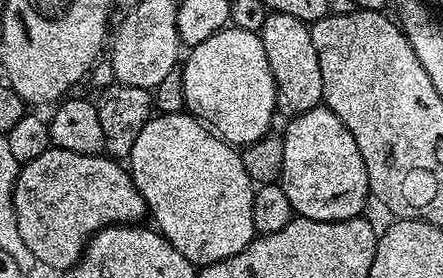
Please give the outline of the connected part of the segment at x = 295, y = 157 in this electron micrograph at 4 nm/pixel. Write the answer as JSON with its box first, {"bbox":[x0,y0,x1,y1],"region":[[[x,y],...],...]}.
{"bbox":[281,106,369,222],"region":[[[320,106],[302,112],[299,116],[290,117],[286,123],[287,129],[282,129],[281,132],[285,146],[281,183],[285,190],[285,198],[289,198],[292,213],[305,220],[321,222],[352,220],[353,217],[360,215],[367,200],[369,201],[367,171],[361,158],[361,150],[357,150],[357,142],[353,142],[353,134],[349,134],[345,122],[341,122],[341,118],[337,118],[337,114],[333,114],[330,108]]]}

